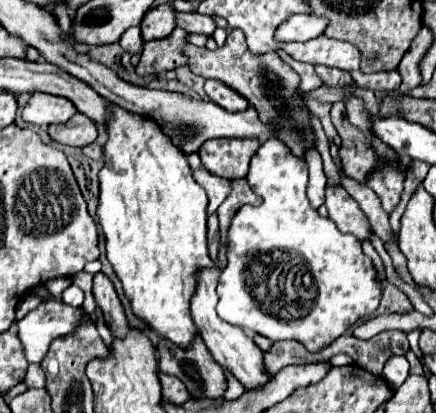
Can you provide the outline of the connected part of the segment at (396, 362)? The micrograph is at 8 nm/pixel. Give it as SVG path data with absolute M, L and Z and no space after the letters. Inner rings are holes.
M393 355L385 361L381 377L387 381L387 385L396 390L409 375L409 363L403 355Z

